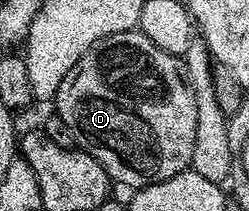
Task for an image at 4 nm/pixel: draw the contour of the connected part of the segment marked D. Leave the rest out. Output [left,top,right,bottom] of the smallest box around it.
[52,28,196,188]

